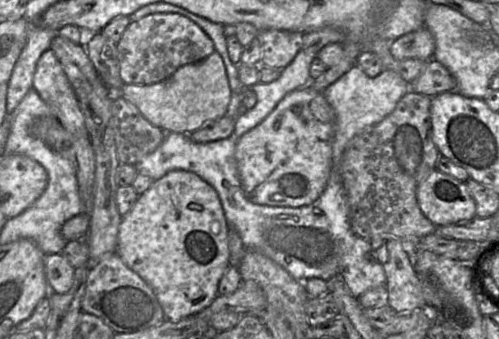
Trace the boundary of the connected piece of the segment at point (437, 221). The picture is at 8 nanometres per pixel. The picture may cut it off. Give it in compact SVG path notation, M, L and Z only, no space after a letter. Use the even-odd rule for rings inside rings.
M438 169L419 184L417 200L425 217L436 227L476 217L476 204L466 183Z

